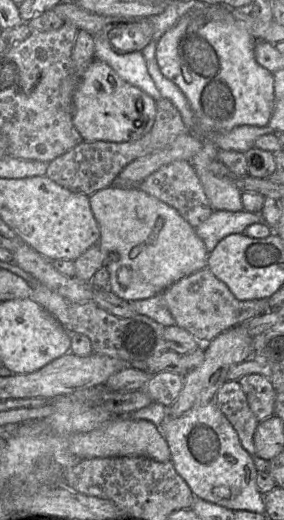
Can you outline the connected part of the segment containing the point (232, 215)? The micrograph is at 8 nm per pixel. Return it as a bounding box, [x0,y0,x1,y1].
[195,211,264,254]

